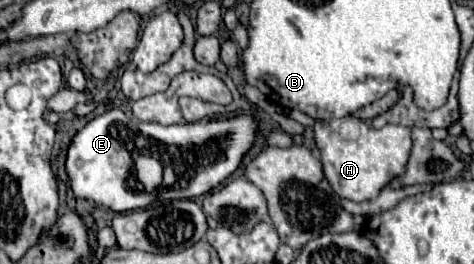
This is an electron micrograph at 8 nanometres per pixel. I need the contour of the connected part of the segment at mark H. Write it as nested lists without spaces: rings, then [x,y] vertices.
[[[360,118],[340,120],[316,120],[314,124],[316,146],[322,154],[324,174],[332,184],[334,192],[352,202],[374,200],[392,178],[406,172],[406,162],[412,150],[410,128],[406,126],[384,126],[380,130],[368,126]]]

